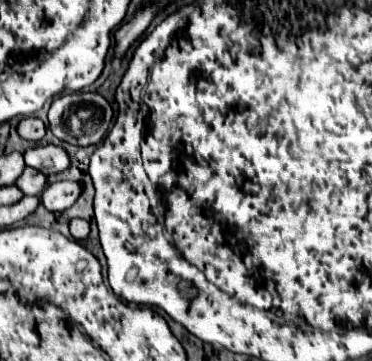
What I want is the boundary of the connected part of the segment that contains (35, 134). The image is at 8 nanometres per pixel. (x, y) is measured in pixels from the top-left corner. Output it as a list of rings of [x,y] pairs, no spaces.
[[[28,117],[28,119],[22,119],[16,127],[18,135],[26,141],[40,141],[46,133],[46,127],[40,119],[34,119],[34,117]]]

